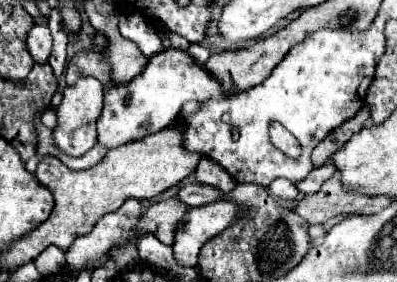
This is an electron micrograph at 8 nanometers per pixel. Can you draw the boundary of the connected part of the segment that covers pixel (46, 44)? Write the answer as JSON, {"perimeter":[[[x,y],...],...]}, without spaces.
{"perimeter":[[[35,24],[27,36],[27,50],[29,50],[31,58],[35,60],[35,64],[49,62],[51,48],[53,48],[53,38],[51,38],[49,26],[37,26]]]}

